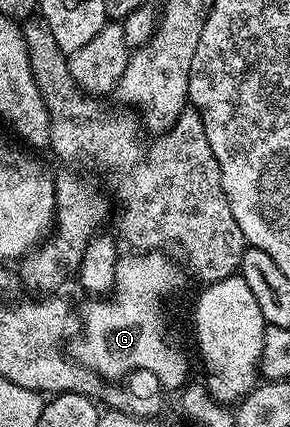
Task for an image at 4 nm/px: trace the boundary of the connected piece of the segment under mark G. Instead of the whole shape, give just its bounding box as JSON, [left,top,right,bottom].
[71,252,189,391]

